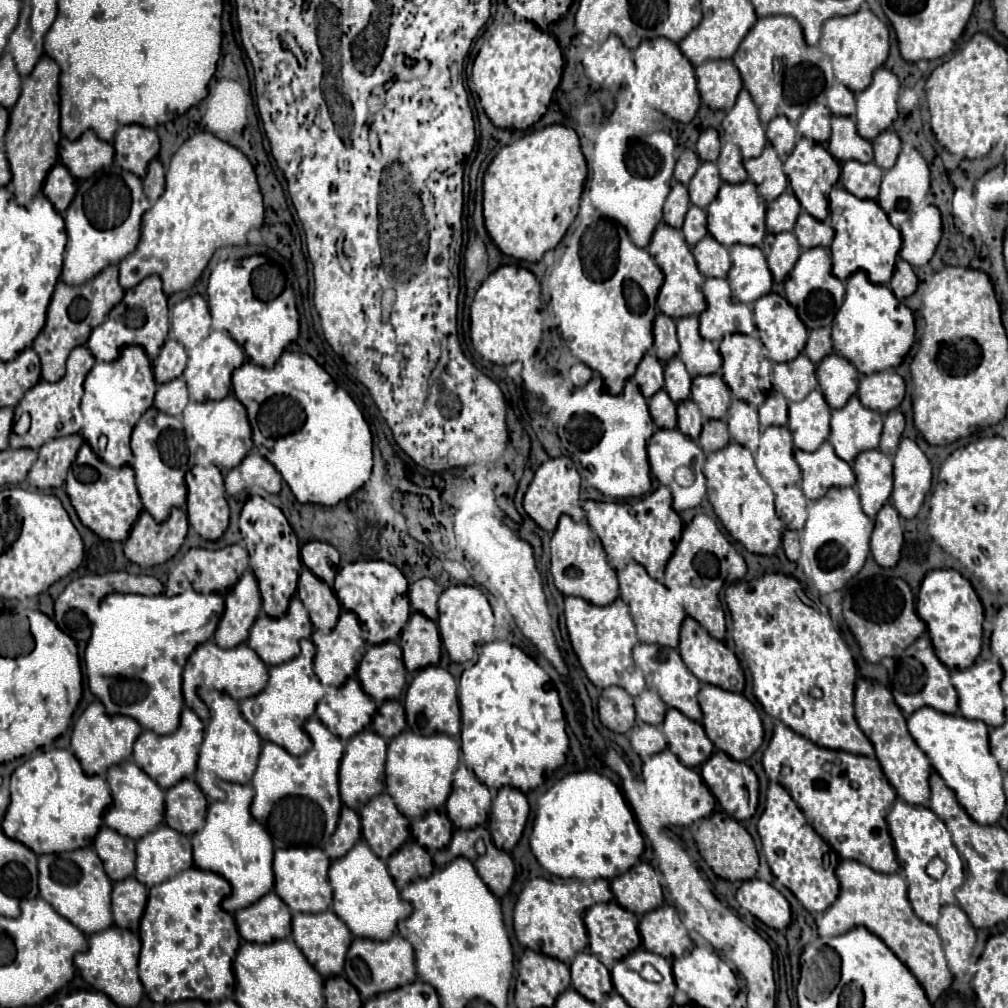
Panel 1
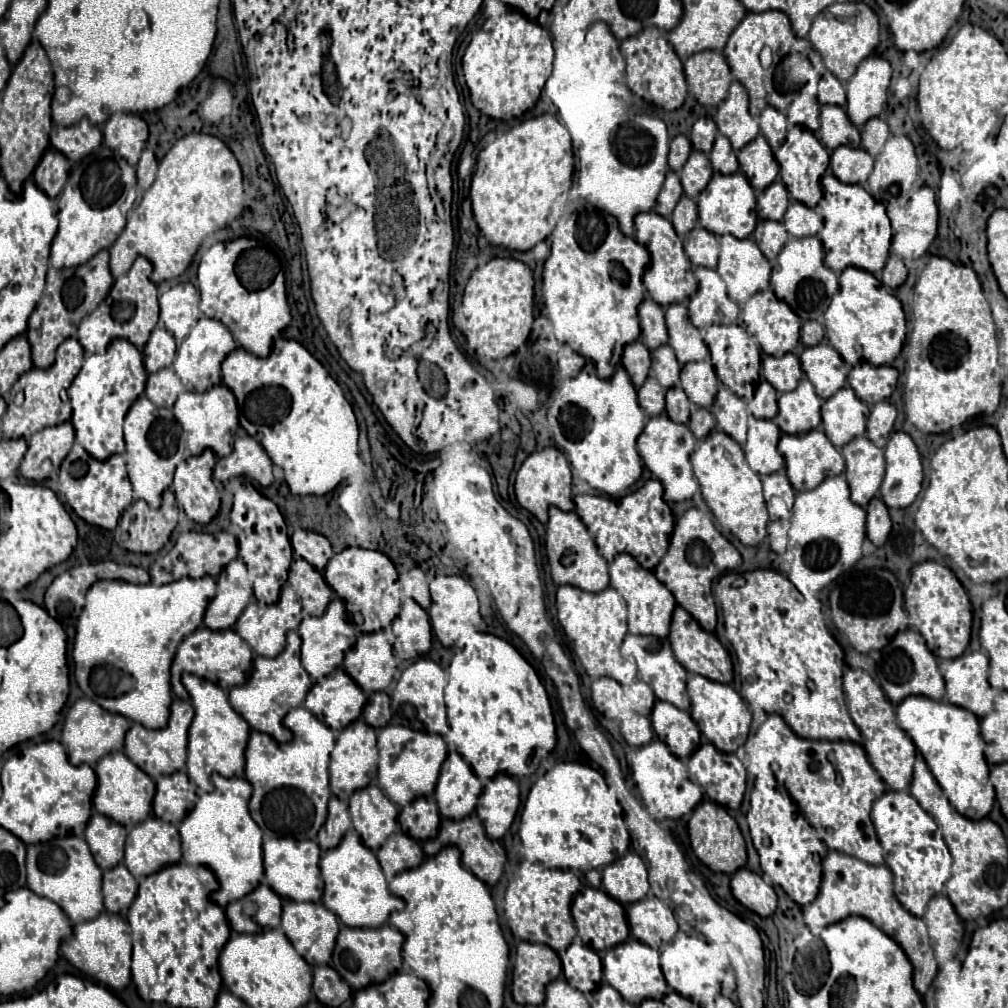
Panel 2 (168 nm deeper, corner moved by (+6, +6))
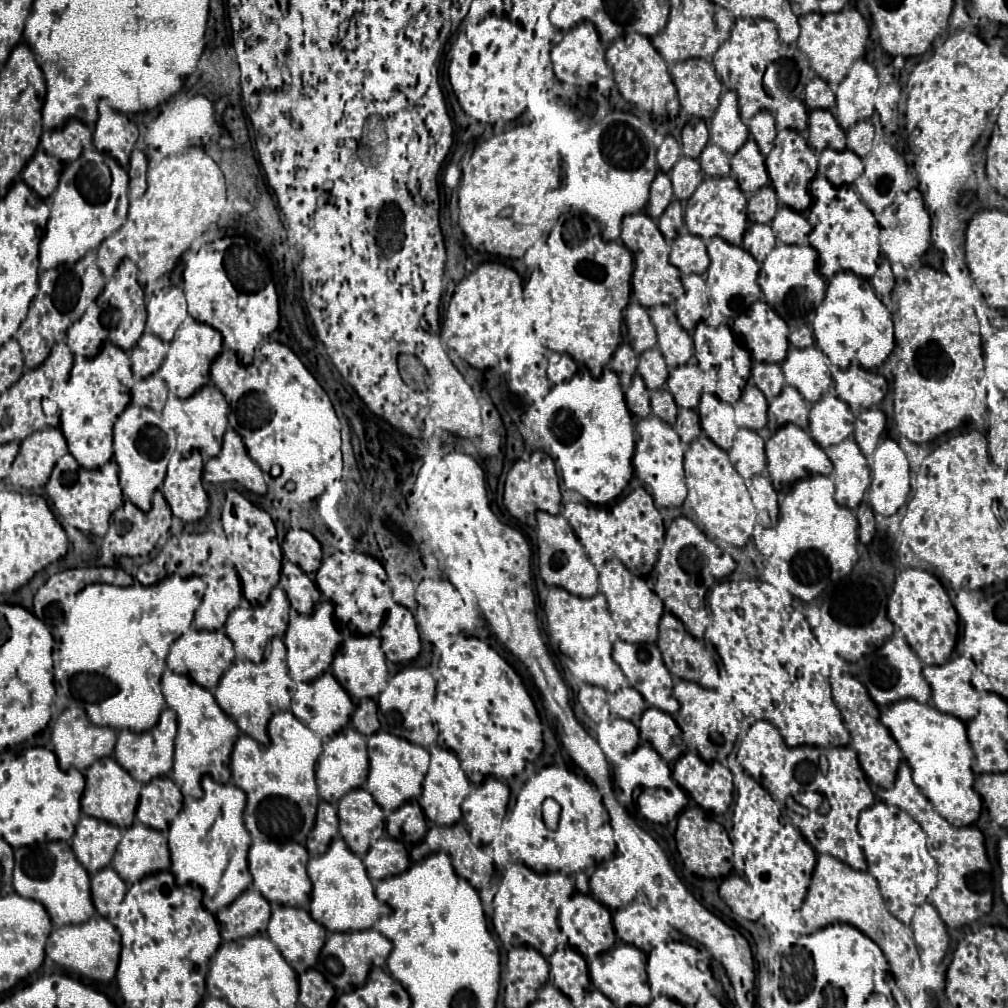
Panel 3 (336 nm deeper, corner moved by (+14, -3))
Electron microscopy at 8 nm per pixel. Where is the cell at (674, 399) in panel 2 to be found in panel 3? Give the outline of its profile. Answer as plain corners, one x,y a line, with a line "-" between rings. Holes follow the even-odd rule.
656,389
650,397
650,407
652,407
652,415
662,419
666,425
674,425
674,419
678,417
678,407
670,391

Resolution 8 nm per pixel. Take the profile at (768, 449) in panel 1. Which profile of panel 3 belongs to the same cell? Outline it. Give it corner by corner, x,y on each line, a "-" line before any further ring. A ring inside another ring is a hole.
738,429
732,449
728,457
742,479
752,479
766,469
766,453
764,453
764,439
750,429

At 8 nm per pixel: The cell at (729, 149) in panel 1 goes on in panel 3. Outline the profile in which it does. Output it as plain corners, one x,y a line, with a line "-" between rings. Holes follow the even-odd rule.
708,145
702,155
698,157
702,171
710,177
726,177
730,173
730,165
728,165
728,153
722,151
722,147
718,145

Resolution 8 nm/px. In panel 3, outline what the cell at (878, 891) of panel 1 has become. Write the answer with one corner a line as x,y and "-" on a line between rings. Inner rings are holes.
818,855
812,883
806,901
802,905
802,917
812,929
826,927
830,923
850,923
858,927
858,931
870,935
870,939
878,943
898,987
908,997
916,993
916,983
922,965
918,959
918,949
912,939
912,929
902,921
898,921
894,915
890,915
878,891
878,883
868,871
856,871
852,867
846,867
846,863
834,859
832,855

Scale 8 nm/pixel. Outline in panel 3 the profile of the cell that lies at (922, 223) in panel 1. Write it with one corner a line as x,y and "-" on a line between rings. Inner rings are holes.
910,189
906,193
900,193
894,203
880,215
880,245
878,251
884,253
884,257
892,263
902,263
904,267
918,261
926,249
930,247
930,215
924,207
922,193
918,189

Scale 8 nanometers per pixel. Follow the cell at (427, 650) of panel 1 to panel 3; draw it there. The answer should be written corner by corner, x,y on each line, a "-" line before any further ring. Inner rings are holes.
396,605
392,611
388,611
378,635
382,641
382,651
392,663
412,661
420,653
422,645
420,645
420,633
414,615
410,609
402,605
-
386,637
388,637
388,645
386,645

